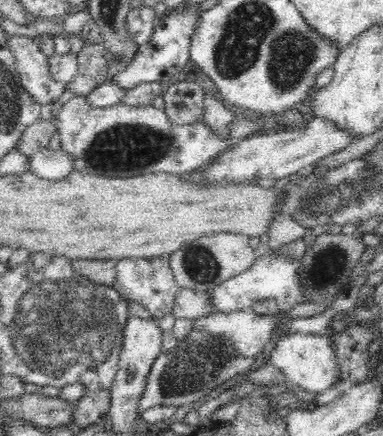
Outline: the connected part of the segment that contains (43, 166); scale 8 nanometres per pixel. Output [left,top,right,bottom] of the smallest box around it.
[30,148,76,181]

